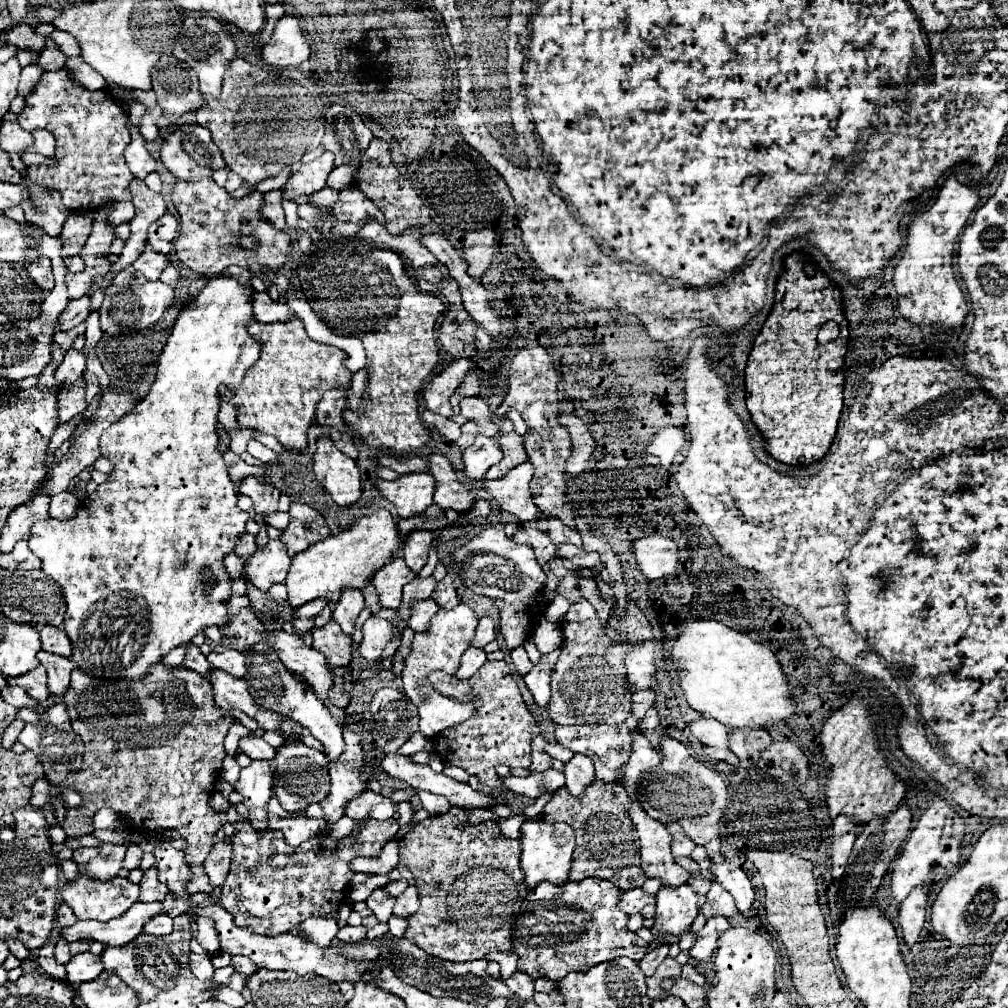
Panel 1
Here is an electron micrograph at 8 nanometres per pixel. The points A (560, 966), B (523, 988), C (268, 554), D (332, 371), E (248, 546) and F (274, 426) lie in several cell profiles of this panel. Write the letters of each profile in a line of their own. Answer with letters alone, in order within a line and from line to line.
A
B
C
D F
E

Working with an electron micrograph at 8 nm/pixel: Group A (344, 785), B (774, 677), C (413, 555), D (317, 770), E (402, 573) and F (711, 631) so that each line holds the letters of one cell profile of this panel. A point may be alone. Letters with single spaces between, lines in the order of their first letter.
A
B F
C
D
E

